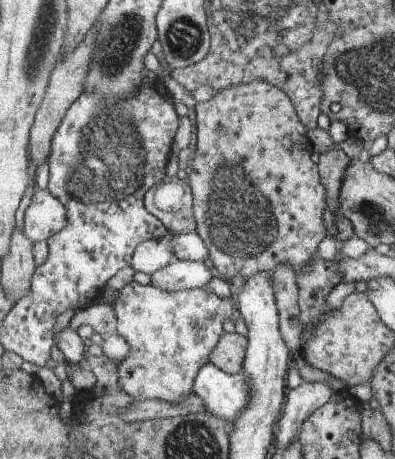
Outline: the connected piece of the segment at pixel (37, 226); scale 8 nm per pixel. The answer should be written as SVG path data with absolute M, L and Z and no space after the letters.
M48 187L31 198L24 217L25 234L34 243L46 242L69 225L69 209Z

